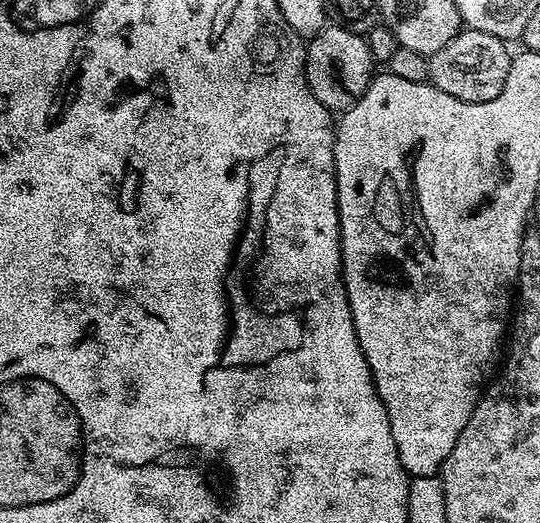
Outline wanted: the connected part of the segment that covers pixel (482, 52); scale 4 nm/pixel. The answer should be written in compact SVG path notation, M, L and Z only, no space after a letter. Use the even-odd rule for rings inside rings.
M462 29L443 49L428 56L428 82L443 93L451 93L451 97L459 97L459 101L491 101L491 97L499 97L509 76L511 51L505 47L508 47L506 40L491 33Z

